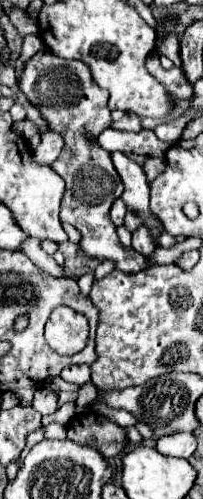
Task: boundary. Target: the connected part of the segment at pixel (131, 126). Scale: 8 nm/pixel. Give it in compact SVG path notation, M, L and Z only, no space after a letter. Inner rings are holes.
M125 113L119 121L113 121L111 123L111 129L117 129L117 131L141 131L141 123L139 123L139 117L133 115L133 113Z

